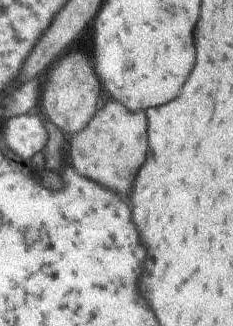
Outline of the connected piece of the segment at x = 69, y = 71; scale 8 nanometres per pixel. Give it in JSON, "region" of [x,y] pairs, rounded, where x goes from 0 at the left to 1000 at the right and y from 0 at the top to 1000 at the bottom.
{"region":[[[309,150],[262,178],[232,181],[210,202],[155,233],[172,248],[163,328],[185,350],[283,417],[352,399],[412,344],[412,307],[429,282],[429,248],[395,209],[391,178],[352,153]]]}

